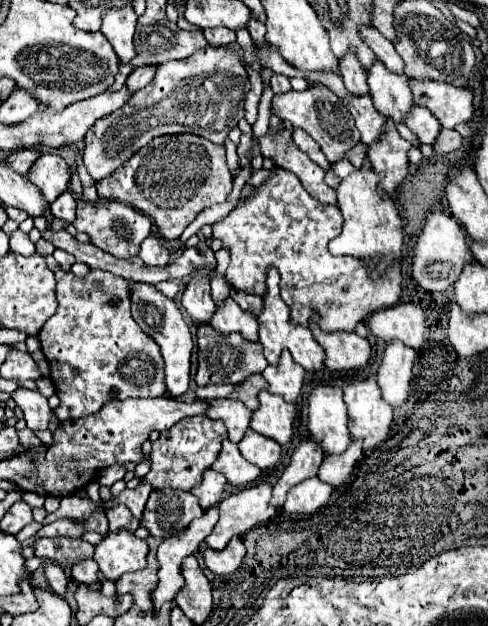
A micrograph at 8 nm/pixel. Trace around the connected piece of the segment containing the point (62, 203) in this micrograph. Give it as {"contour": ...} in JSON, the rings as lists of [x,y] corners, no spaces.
{"contour":[[[68,191],[66,195],[60,195],[52,205],[50,205],[54,217],[60,217],[64,221],[74,221],[76,219],[76,199],[72,197],[72,193]]]}

